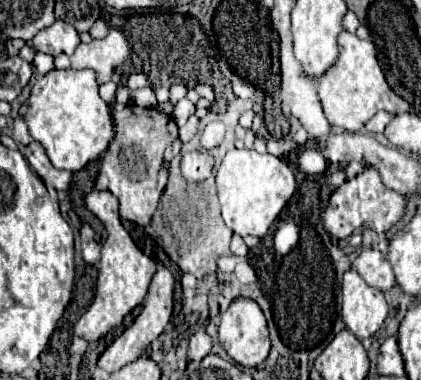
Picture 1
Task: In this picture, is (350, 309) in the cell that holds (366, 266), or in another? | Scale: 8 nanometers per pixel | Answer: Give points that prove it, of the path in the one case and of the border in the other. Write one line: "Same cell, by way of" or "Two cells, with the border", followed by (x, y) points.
Two cells, with the border (353, 268), (370, 287), (384, 292)

